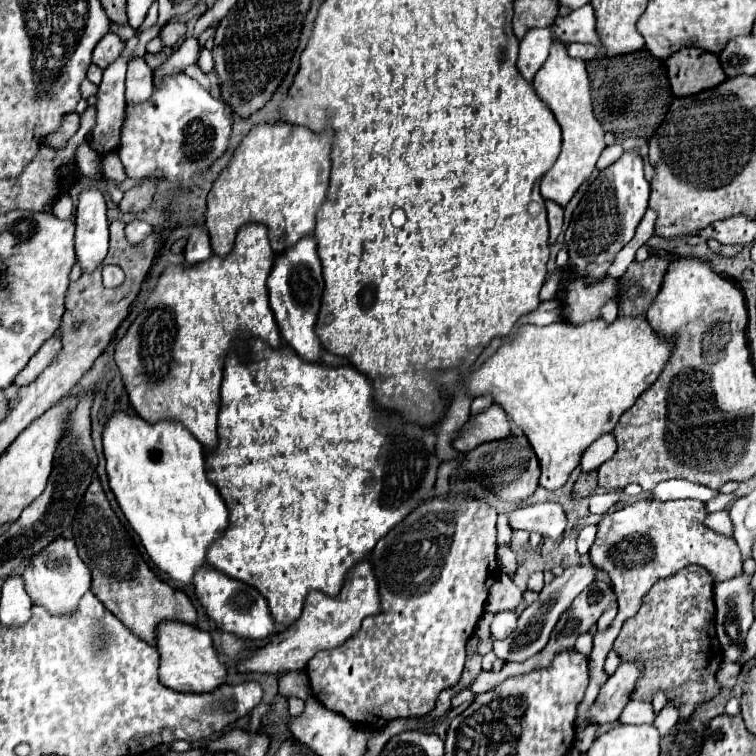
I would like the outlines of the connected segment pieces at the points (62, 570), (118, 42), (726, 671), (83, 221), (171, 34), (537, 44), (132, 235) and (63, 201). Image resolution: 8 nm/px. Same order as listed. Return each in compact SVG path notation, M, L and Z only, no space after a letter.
M59 538L51 542L47 548L43 548L43 552L33 556L33 562L23 572L23 580L27 594L35 604L47 608L55 616L61 616L73 612L79 606L83 594L91 588L91 570L79 558L75 542Z
M109 32L101 38L101 42L93 50L93 62L99 68L107 68L111 62L115 62L125 48L125 40L121 40L115 32Z
M721 664L719 672L717 672L717 684L719 684L719 688L721 688L721 690L733 688L733 686L737 684L739 670L741 670L739 664Z
M97 186L85 188L79 194L79 204L75 210L75 254L81 272L95 272L103 262L109 248L109 222L107 206L101 190Z
M169 22L163 30L161 30L161 40L163 40L163 44L165 46L175 46L177 44L177 40L179 38L183 38L185 36L185 24L181 24L181 22Z
M533 28L521 40L517 68L527 82L531 82L533 76L539 72L539 68L545 64L551 44L553 44L553 36L549 28Z
M133 220L133 222L129 222L127 226L125 226L125 236L127 236L127 240L131 242L131 244L141 244L147 236L151 236L153 234L153 228L151 228L151 224L147 224L147 222L143 222L143 220Z
M65 194L65 196L59 196L59 198L53 202L51 212L53 212L57 218L71 220L71 218L73 218L73 202L71 202L71 198L69 198L67 194Z

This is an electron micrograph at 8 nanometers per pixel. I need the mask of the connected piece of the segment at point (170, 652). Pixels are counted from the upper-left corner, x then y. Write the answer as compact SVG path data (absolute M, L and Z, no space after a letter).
M163 622L157 630L157 650L161 656L159 680L163 686L177 692L211 692L227 678L227 668L219 660L211 636L197 626L181 622Z

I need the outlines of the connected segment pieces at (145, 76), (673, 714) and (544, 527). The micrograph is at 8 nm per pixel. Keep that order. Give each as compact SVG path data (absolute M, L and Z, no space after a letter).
M142 57L131 59L125 80L125 101L131 106L143 104L153 94L153 72Z
M667 704L655 718L655 728L659 730L661 736L665 736L667 732L671 732L671 728L679 722L679 706L675 704Z
M553 502L525 506L525 508L515 510L511 516L513 528L527 530L527 532L538 532L542 536L558 530L557 528L565 530L565 524L567 524L567 518L565 518L563 506L553 504Z

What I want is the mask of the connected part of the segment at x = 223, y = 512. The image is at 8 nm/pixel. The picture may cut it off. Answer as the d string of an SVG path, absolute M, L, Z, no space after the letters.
M117 412L105 424L103 430L103 450L107 460L107 476L109 486L127 518L135 534L141 538L145 552L155 562L155 566L165 572L175 584L191 584L193 576L207 562L207 548L219 540L219 536L227 530L229 512L219 496L219 490L207 482L203 446L195 440L195 436L183 426L175 422L147 424L137 414Z

